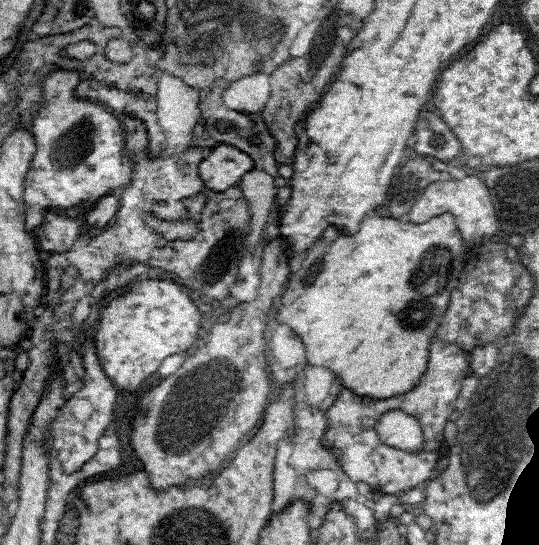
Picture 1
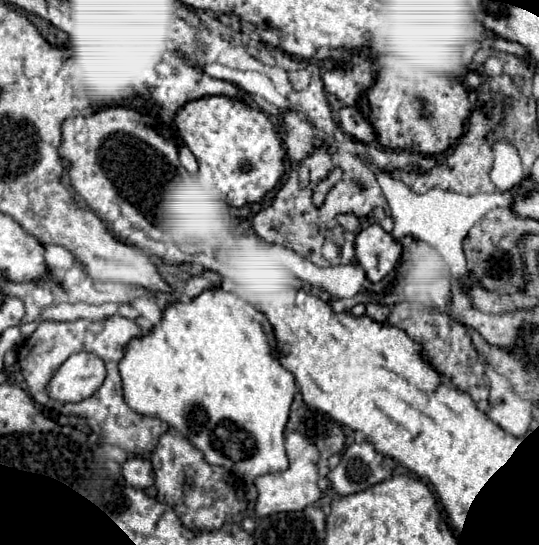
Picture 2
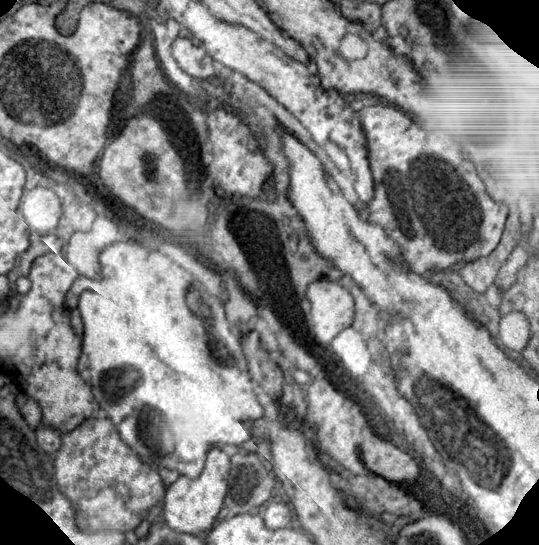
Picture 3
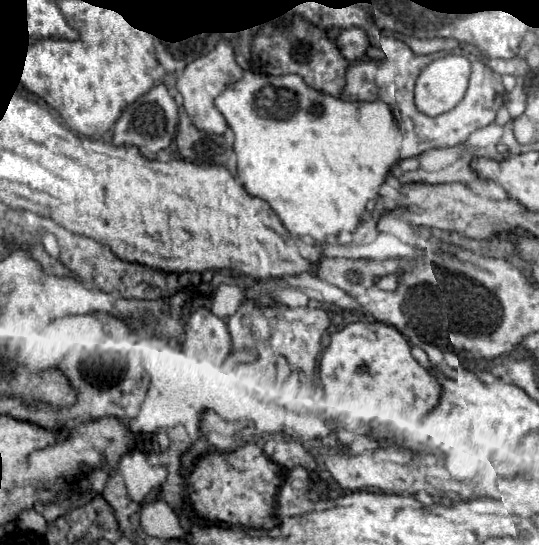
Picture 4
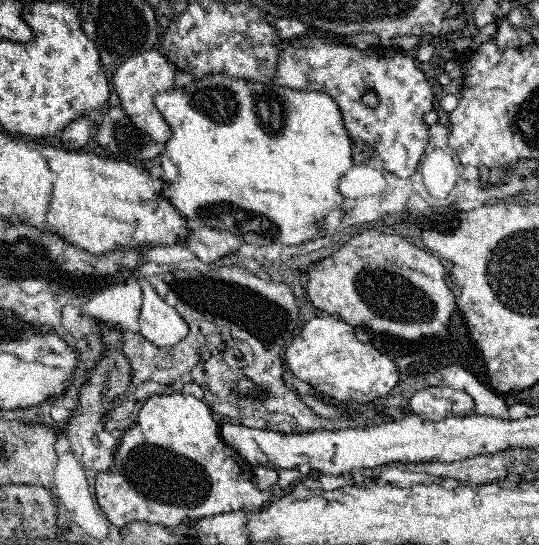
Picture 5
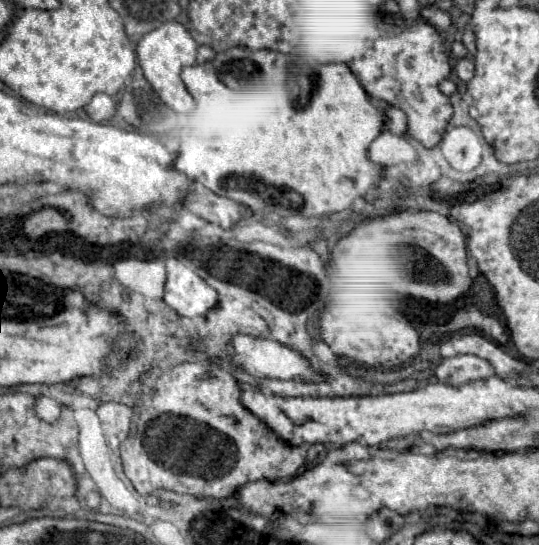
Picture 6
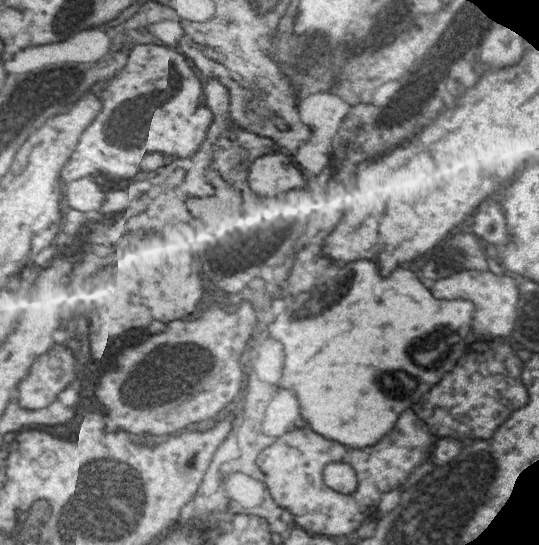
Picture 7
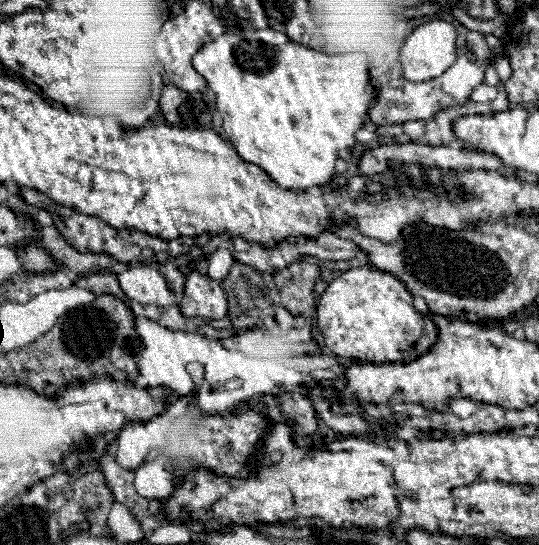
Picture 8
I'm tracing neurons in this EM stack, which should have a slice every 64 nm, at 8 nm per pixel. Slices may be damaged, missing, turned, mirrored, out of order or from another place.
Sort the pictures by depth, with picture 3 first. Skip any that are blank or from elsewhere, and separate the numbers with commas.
3, 6, 5, 7, 1, 2, 4, 8

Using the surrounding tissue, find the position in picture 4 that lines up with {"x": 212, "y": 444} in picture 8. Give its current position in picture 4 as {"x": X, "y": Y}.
{"x": 217, "y": 487}

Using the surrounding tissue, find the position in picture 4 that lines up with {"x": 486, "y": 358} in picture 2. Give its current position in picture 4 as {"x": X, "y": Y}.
{"x": 69, "y": 272}

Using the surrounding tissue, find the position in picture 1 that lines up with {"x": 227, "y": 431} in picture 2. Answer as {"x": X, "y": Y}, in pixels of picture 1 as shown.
{"x": 426, "y": 276}

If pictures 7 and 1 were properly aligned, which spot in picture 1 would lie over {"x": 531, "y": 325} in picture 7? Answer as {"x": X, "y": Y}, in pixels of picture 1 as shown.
{"x": 510, "y": 213}

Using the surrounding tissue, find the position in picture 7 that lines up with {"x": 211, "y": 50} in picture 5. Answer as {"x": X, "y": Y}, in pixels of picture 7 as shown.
{"x": 472, "y": 378}

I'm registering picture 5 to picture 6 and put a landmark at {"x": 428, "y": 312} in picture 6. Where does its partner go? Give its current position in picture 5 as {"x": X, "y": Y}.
{"x": 404, "y": 343}

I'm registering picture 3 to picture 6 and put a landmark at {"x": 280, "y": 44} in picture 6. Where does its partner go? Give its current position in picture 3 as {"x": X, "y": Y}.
{"x": 107, "y": 432}

